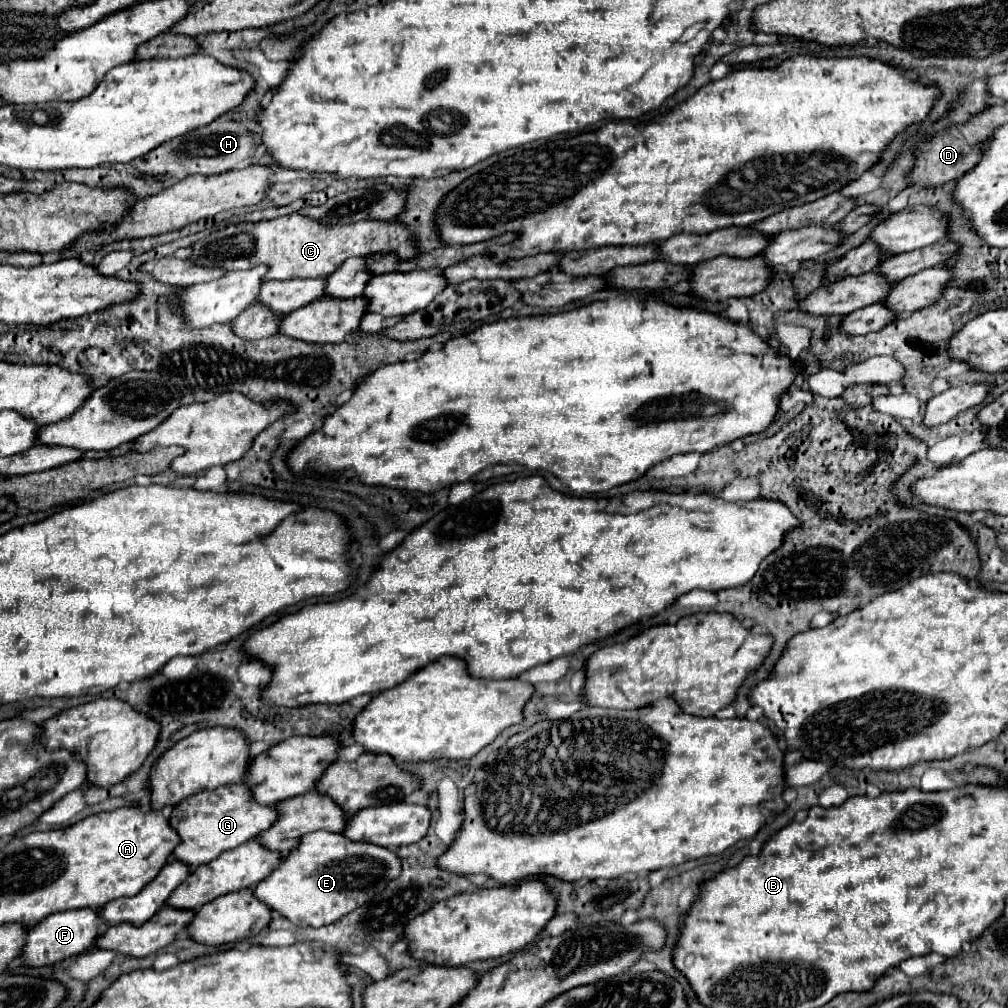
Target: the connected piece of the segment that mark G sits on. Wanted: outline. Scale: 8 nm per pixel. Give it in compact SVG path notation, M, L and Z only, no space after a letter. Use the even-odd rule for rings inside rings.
M227 784L209 792L187 796L179 804L175 804L169 824L181 836L181 842L171 856L193 870L217 858L221 852L253 840L253 836L257 836L261 828L269 828L269 824L273 824L273 808L249 804L249 800L245 800L245 788L241 788L241 784Z

